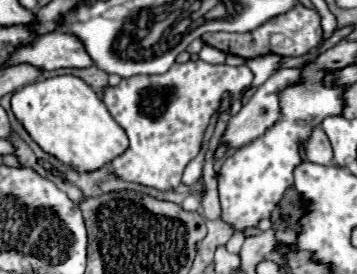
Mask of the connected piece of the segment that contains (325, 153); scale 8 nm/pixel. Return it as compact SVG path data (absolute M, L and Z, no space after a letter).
M320 126L312 130L308 142L304 144L304 154L314 164L332 164L332 148L328 136L324 134L324 130L320 130Z

